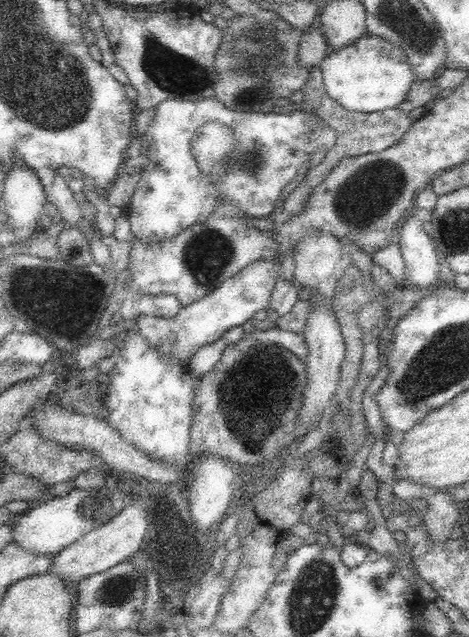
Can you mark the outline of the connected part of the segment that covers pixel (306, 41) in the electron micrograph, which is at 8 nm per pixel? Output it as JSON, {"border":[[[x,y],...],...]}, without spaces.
{"border":[[[317,26],[300,34],[298,45],[299,67],[310,71],[313,67],[320,66],[321,61],[328,56],[329,52],[329,45]]]}

